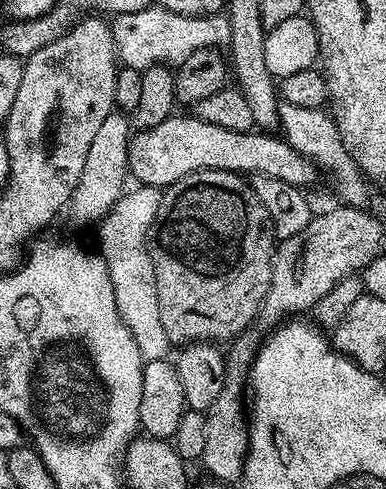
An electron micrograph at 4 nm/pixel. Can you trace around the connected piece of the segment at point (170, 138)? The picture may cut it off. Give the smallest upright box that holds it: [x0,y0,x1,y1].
[127,114,317,189]

